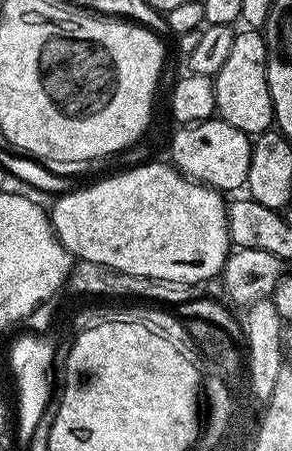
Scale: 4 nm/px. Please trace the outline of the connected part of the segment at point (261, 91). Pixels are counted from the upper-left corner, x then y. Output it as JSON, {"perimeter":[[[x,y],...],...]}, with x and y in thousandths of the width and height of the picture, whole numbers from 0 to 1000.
{"perimeter":[[[832,60],[808,71],[784,131],[771,131],[757,157],[736,164],[729,177],[747,266],[849,299],[890,299],[932,284],[942,248],[914,182],[914,98],[884,62]]]}

